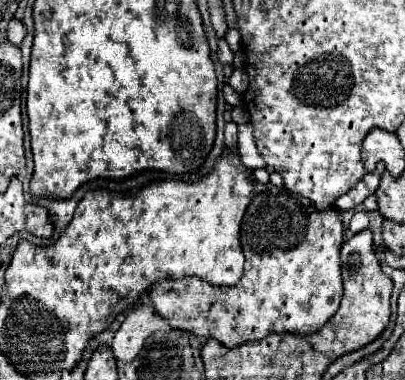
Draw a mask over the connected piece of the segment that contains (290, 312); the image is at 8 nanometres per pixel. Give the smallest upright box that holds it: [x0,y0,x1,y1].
[149,185,343,349]

